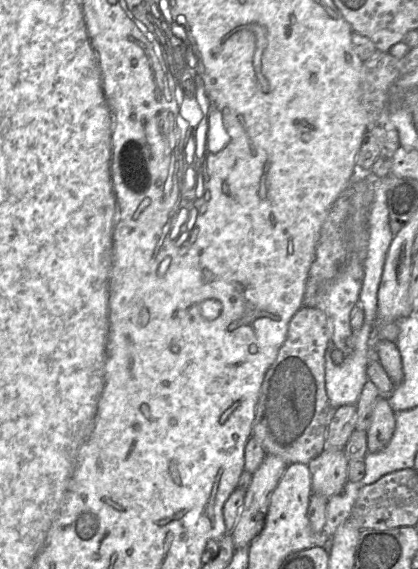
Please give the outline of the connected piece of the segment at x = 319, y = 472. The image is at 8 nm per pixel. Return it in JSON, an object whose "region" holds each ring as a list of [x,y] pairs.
{"region":[[[324,449],[308,464],[312,492],[330,498],[341,492],[348,481],[348,458],[344,449]]]}

